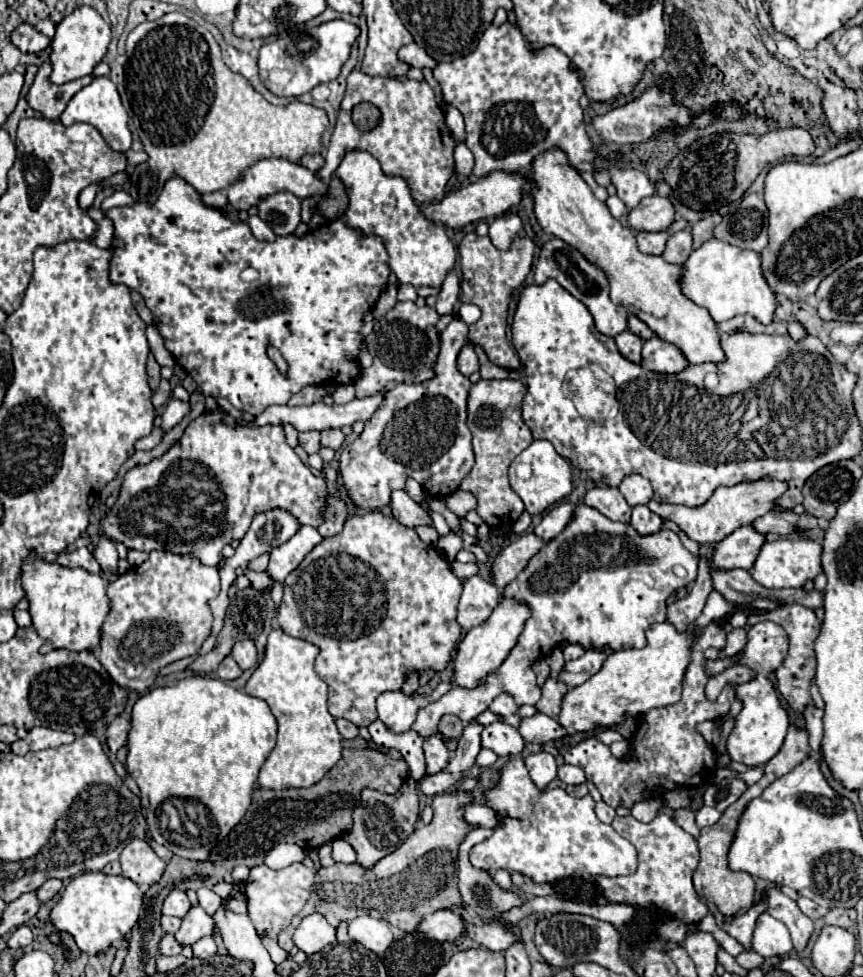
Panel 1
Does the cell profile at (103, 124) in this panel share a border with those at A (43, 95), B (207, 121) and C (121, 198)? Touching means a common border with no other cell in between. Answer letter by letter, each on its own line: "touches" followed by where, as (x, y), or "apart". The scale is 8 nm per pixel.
A: touches (72, 97)
B: touches (128, 111)
C: apart

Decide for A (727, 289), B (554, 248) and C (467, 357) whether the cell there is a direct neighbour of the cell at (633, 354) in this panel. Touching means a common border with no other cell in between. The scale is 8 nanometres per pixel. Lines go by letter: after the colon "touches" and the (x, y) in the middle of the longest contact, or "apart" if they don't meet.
A: apart
B: touches (621, 331)
C: apart

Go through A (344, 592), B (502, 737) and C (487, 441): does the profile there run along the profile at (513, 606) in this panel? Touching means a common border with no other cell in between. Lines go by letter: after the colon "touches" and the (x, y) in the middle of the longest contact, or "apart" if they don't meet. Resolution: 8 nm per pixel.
A: touches (456, 647)
B: apart
C: apart

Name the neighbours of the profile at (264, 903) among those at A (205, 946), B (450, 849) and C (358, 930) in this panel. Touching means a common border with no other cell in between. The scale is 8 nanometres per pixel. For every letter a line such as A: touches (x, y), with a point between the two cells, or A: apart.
A: apart
B: touches (302, 907)
C: apart

